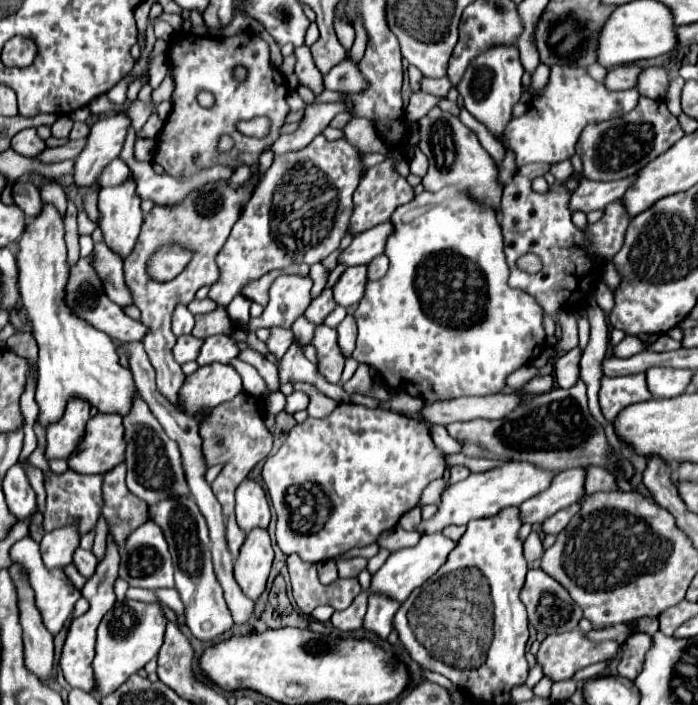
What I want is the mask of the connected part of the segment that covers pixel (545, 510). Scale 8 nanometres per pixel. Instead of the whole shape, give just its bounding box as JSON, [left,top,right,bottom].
[518,468,584,524]

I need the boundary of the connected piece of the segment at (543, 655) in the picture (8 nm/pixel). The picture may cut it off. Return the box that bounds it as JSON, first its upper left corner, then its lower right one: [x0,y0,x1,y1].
[536,632,618,682]

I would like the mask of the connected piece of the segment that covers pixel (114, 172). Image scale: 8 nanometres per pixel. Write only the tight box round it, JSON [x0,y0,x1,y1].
[98,158,130,186]

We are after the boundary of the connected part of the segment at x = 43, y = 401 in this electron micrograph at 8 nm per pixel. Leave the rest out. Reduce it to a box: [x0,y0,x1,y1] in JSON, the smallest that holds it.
[18,206,136,428]

